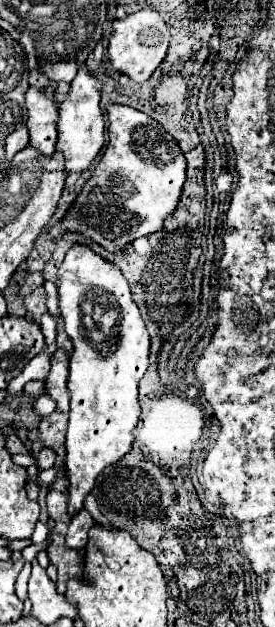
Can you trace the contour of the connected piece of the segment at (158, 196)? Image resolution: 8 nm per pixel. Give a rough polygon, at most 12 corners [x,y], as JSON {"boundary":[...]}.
{"boundary":[[109,105],[109,143],[51,237],[109,253],[163,229],[187,161],[149,115]]}

